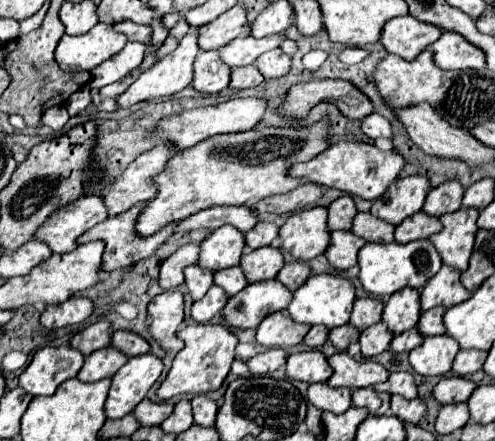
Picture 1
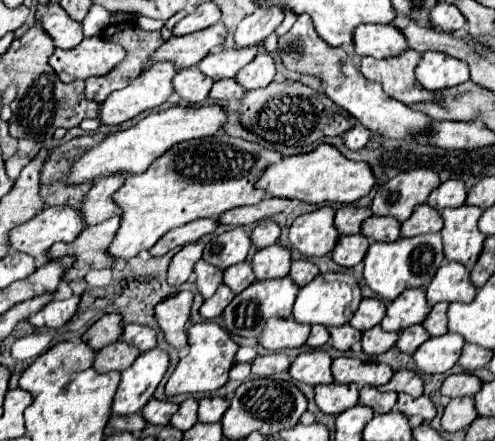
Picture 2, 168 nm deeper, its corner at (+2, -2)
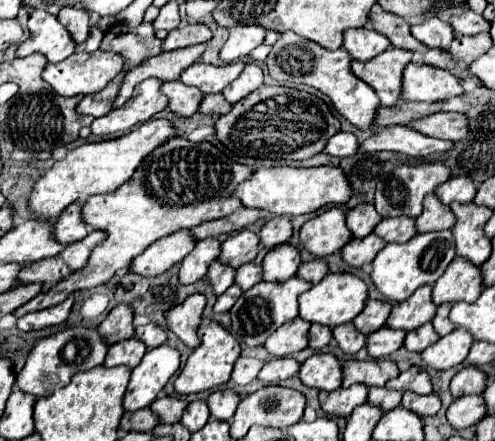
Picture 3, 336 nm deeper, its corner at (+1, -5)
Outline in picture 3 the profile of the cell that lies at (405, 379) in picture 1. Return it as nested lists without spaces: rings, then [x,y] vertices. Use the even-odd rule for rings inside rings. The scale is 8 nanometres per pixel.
[[[411,367],[411,369],[399,373],[399,377],[391,379],[385,387],[397,389],[397,391],[413,391],[417,395],[429,395],[431,393],[431,379],[423,367]]]

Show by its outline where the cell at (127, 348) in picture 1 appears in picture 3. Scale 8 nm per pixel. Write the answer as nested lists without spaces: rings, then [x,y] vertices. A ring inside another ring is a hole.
[[[149,323],[149,325],[137,327],[137,329],[135,329],[135,337],[137,337],[139,341],[143,341],[143,343],[147,345],[147,349],[155,349],[155,347],[159,347],[159,345],[165,343],[167,333],[165,333],[159,325]]]

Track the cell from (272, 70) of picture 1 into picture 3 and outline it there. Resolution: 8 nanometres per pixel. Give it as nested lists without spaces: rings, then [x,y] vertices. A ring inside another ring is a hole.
[[[247,63],[243,73],[237,77],[237,81],[233,81],[233,85],[229,85],[229,89],[225,89],[223,95],[227,101],[237,103],[251,91],[259,89],[261,85],[263,85],[263,69],[257,63]]]

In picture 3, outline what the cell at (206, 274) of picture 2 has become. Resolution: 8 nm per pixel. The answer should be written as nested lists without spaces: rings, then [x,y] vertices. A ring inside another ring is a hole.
[[[213,261],[209,265],[209,271],[207,271],[207,279],[213,287],[213,293],[215,295],[221,295],[225,293],[231,285],[233,285],[233,279],[235,279],[235,269],[227,267],[227,265],[221,265],[219,261]]]

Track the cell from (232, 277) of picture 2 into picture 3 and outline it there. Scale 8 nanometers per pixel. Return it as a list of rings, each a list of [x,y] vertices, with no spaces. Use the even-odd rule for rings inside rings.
[[[245,263],[245,265],[241,265],[241,267],[237,269],[235,283],[237,283],[243,291],[247,291],[249,287],[253,287],[255,283],[261,281],[261,275],[263,275],[263,269],[261,269],[259,265],[255,265],[255,263]]]

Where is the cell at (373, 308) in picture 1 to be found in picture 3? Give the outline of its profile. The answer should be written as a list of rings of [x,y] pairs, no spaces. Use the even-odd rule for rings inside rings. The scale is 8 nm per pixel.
[[[367,301],[365,309],[353,319],[353,325],[361,333],[369,335],[369,333],[373,333],[373,331],[377,331],[385,325],[389,313],[391,313],[391,303],[389,301]]]

